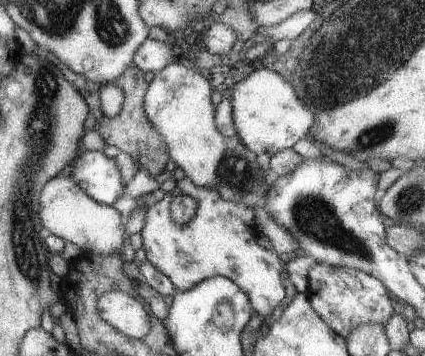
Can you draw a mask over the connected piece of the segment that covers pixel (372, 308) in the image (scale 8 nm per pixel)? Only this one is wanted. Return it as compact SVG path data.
M315 263L307 273L309 284L305 293L316 313L345 339L350 331L360 324L374 322L385 325L395 312L392 308L392 295L386 286L375 277L354 268Z

